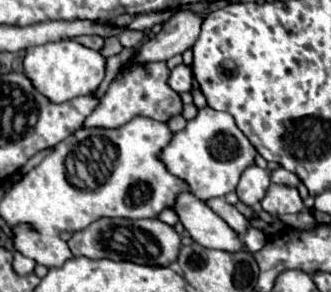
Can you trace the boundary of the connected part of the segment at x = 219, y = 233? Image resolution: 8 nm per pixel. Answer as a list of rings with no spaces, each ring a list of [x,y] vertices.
[[[185,192],[177,198],[175,206],[185,230],[191,234],[193,242],[203,248],[215,248],[225,252],[243,252],[247,250],[239,234],[221,220],[213,210],[209,210],[199,198]]]

